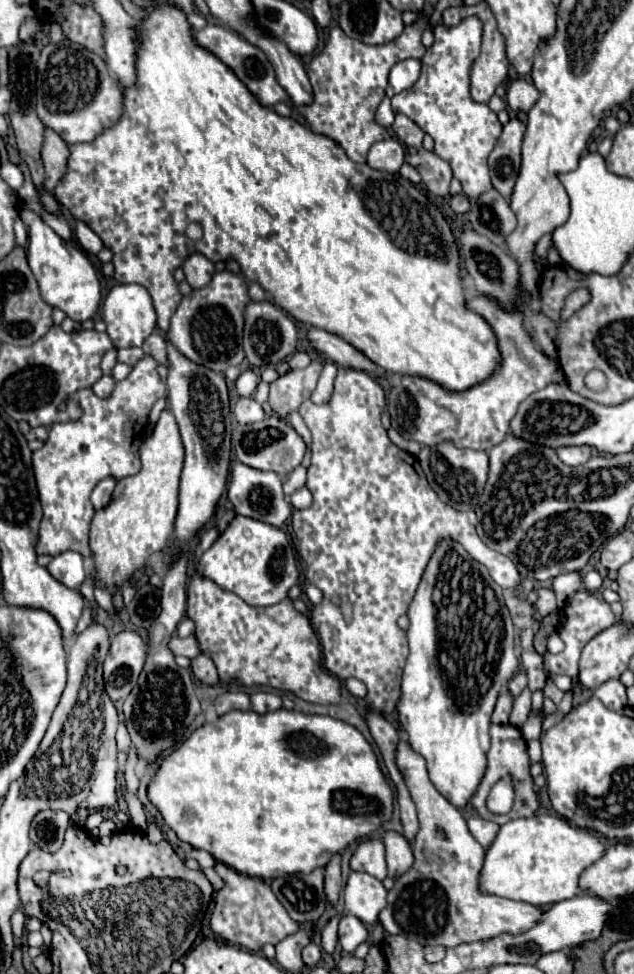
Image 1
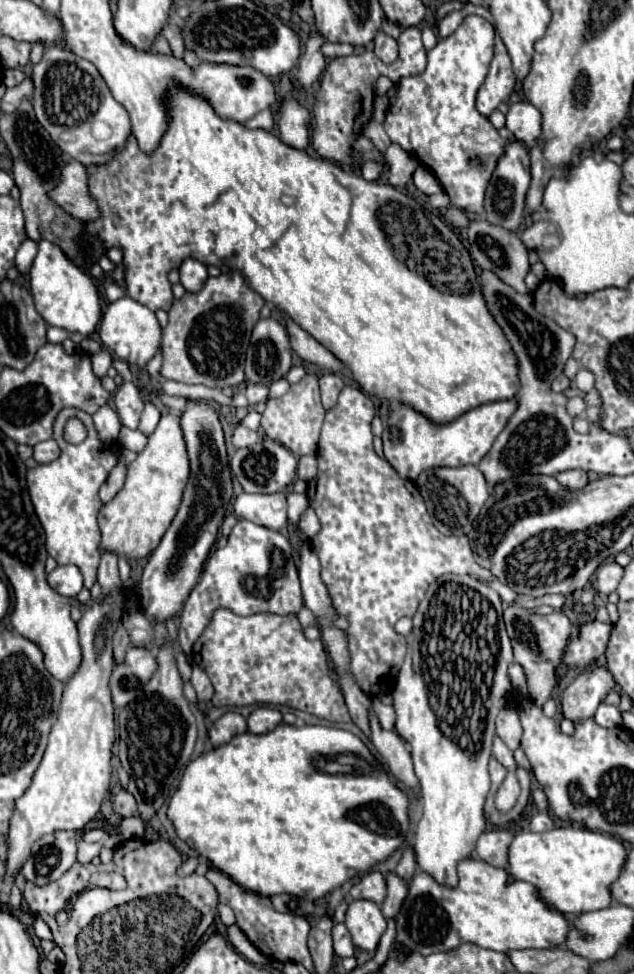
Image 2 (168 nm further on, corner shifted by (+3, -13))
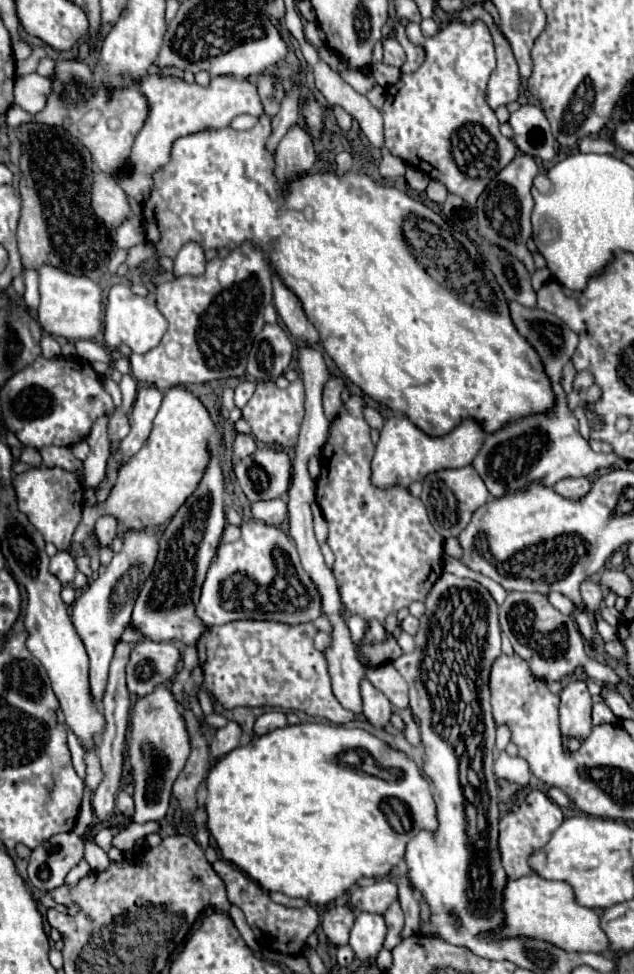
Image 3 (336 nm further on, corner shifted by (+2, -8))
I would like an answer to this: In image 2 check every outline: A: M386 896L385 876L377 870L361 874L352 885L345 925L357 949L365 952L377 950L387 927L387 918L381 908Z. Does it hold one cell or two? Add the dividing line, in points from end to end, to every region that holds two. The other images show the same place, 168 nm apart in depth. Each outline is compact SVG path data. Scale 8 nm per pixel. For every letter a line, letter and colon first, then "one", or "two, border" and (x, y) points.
A: two, border (348, 898), (368, 898), (380, 905)

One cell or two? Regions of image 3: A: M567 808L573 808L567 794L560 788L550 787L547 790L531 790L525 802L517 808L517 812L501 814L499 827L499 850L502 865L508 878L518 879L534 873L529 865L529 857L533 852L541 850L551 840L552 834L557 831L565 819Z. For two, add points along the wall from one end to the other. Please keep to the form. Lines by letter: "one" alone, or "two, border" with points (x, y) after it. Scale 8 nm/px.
A: two, border (546, 790), (545, 792), (548, 796), (565, 810)

